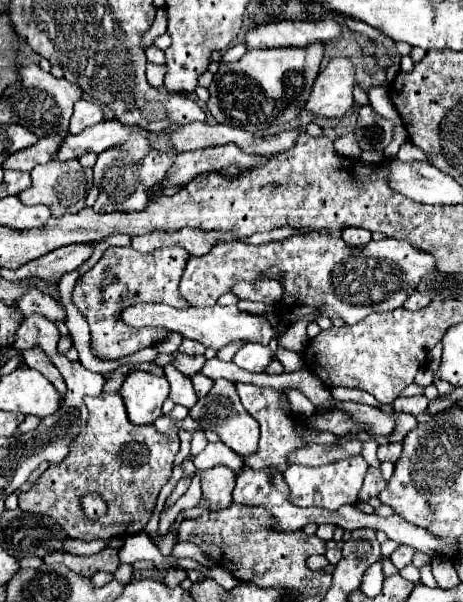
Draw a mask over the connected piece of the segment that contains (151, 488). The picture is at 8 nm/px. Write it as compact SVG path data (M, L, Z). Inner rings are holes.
M118 393L86 397L86 407L90 419L80 437L72 441L72 455L68 455L60 465L50 465L30 491L18 495L20 509L52 517L68 537L82 541L136 535L144 531L154 513L162 485L172 477L174 457L180 451L178 427L170 427L166 433L160 433L154 425L132 425ZM88 493L102 493L102 499L108 505L108 511L102 515L102 523L88 519L82 511L80 499Z

